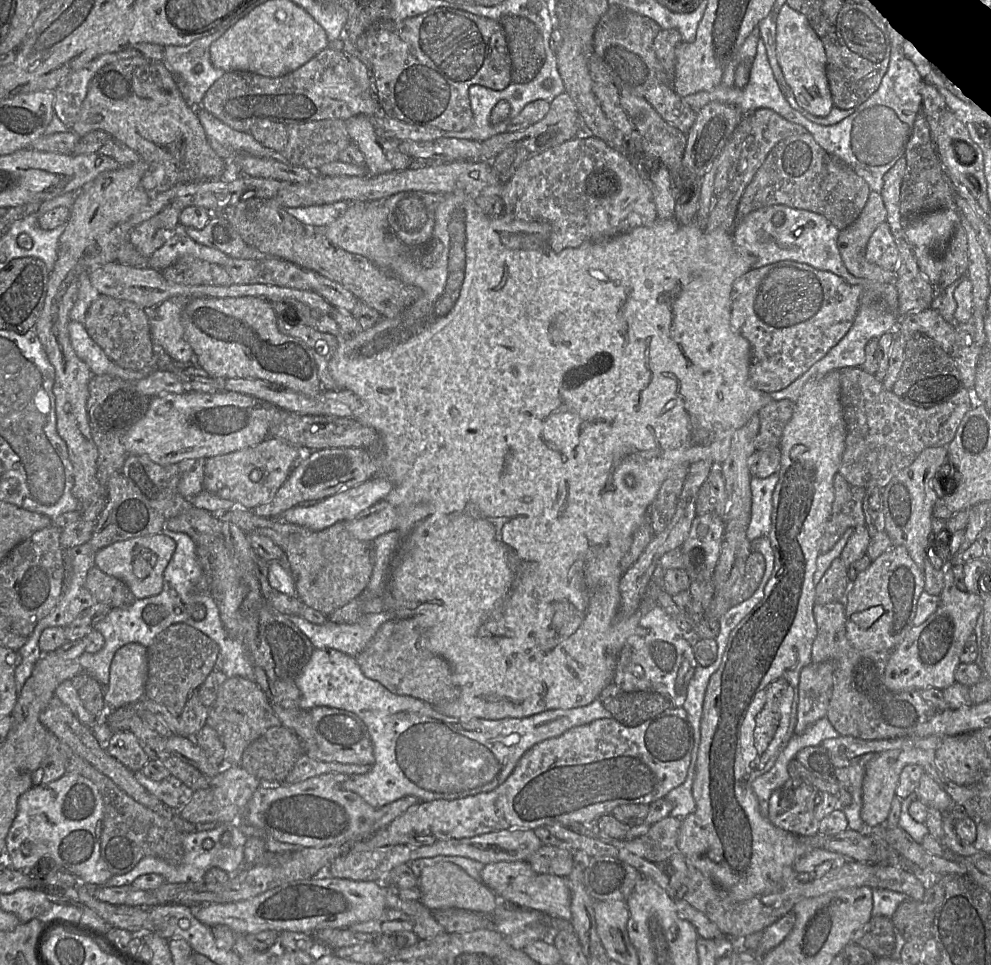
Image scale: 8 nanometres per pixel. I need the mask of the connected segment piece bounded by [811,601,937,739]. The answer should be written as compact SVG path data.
M843 602L816 603L813 614L817 635L812 645L811 662L833 660L837 663L826 718L839 735L862 739L909 737L918 725L925 723L936 713L936 708L920 696L919 690L892 691L885 686L884 672L893 650L855 648L846 635Z

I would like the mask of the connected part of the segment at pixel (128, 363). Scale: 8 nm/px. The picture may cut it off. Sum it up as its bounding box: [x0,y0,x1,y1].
[84,294,159,373]

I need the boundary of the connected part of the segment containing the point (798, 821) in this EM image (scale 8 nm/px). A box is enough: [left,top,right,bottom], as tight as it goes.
[768,777,819,836]

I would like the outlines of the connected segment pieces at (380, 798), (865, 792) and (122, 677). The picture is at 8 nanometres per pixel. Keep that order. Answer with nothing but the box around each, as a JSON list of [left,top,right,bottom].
[[296,648,612,809],[861,748,975,827],[104,643,147,711]]

